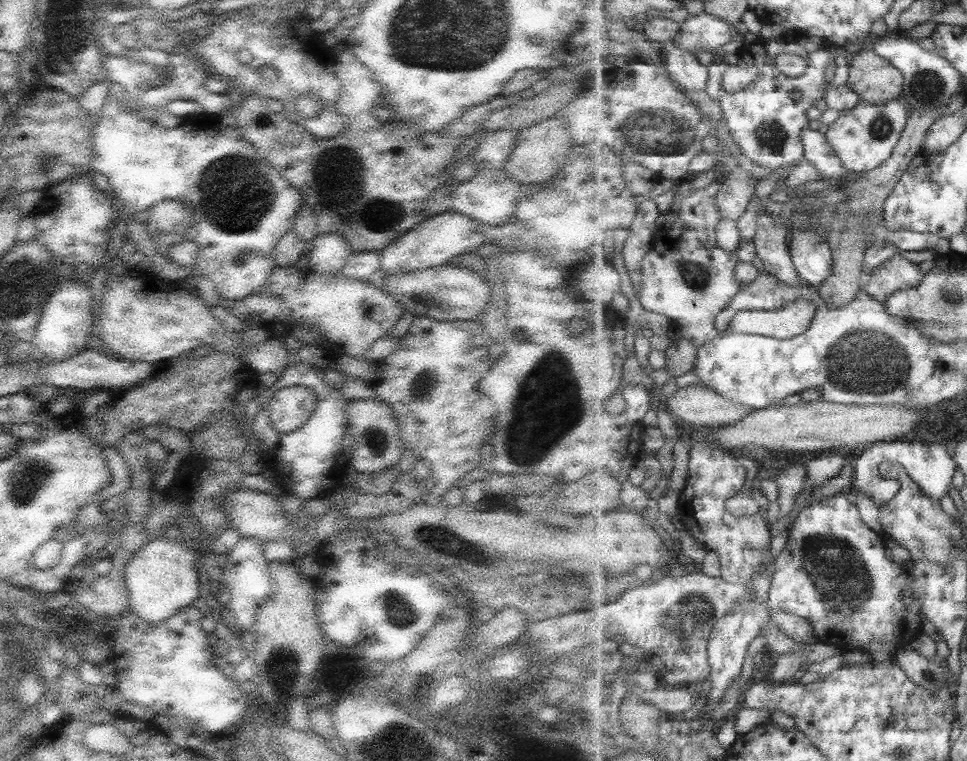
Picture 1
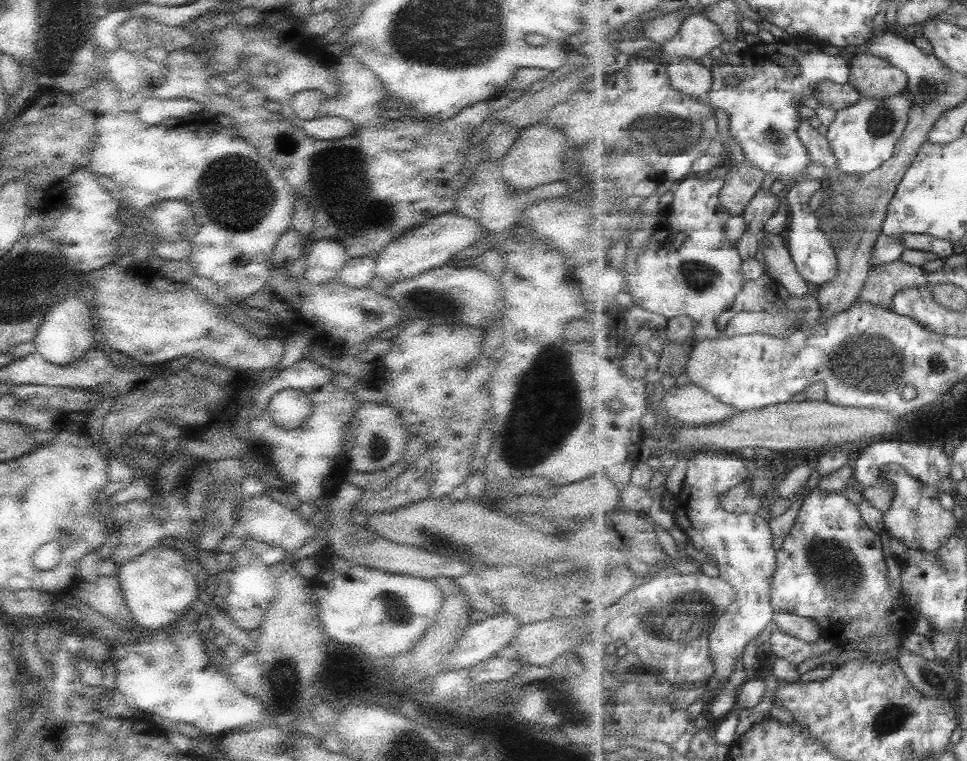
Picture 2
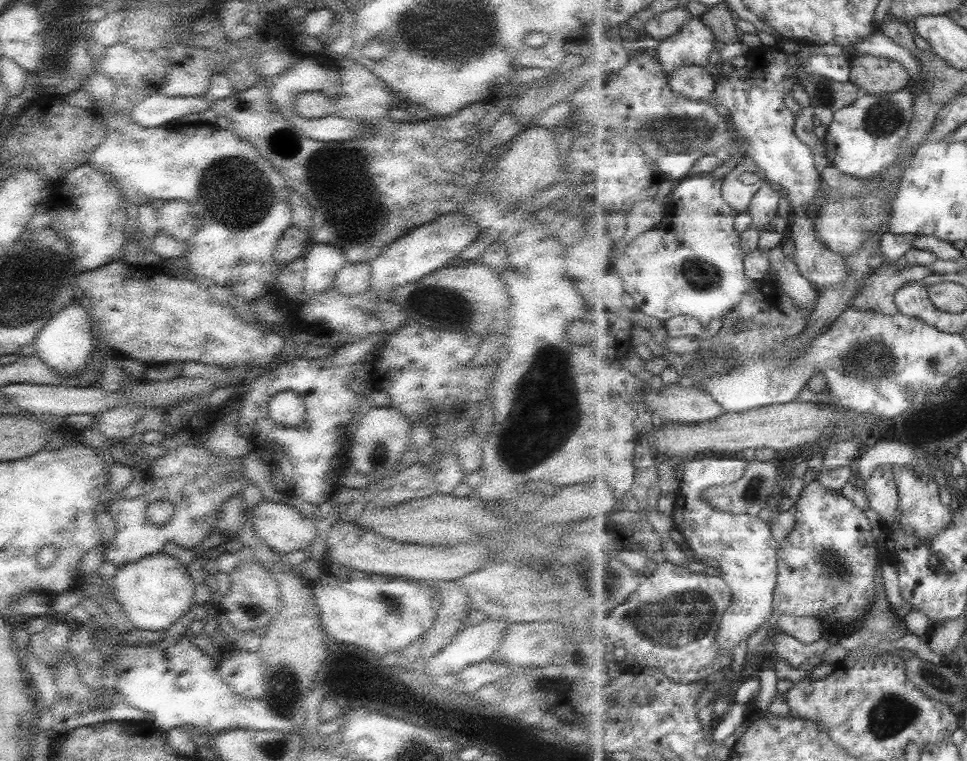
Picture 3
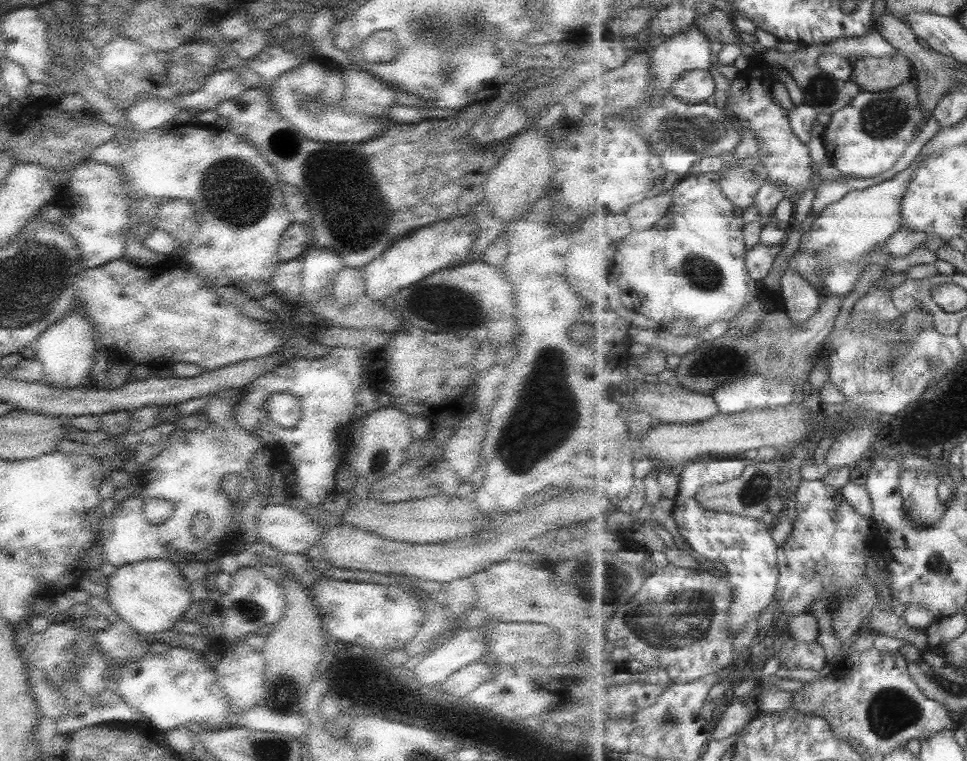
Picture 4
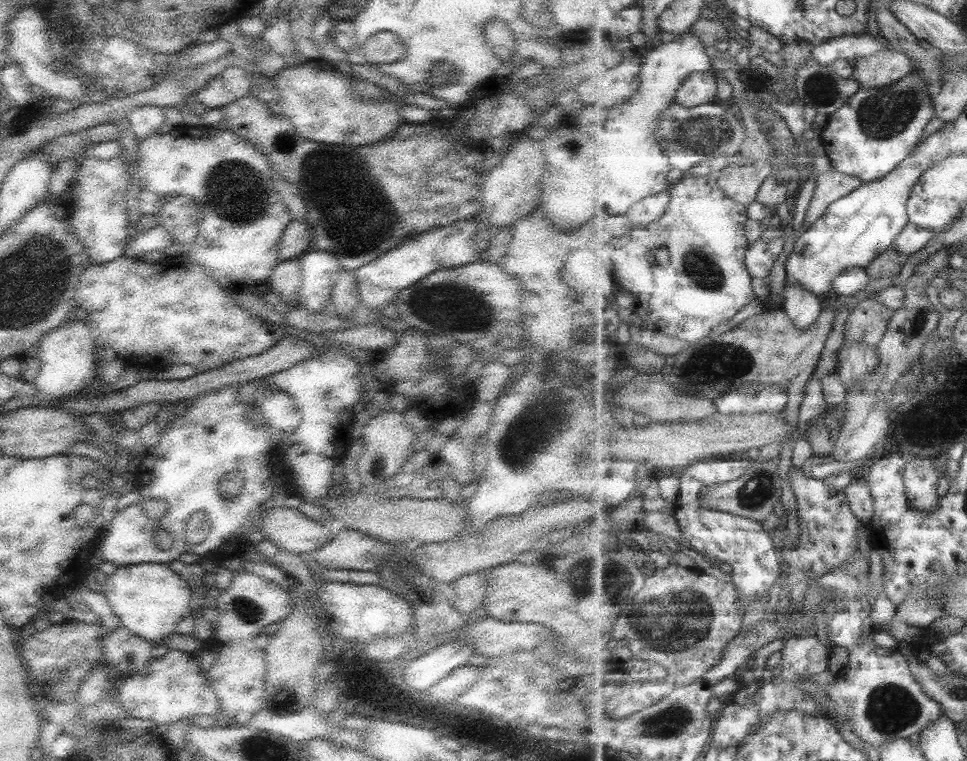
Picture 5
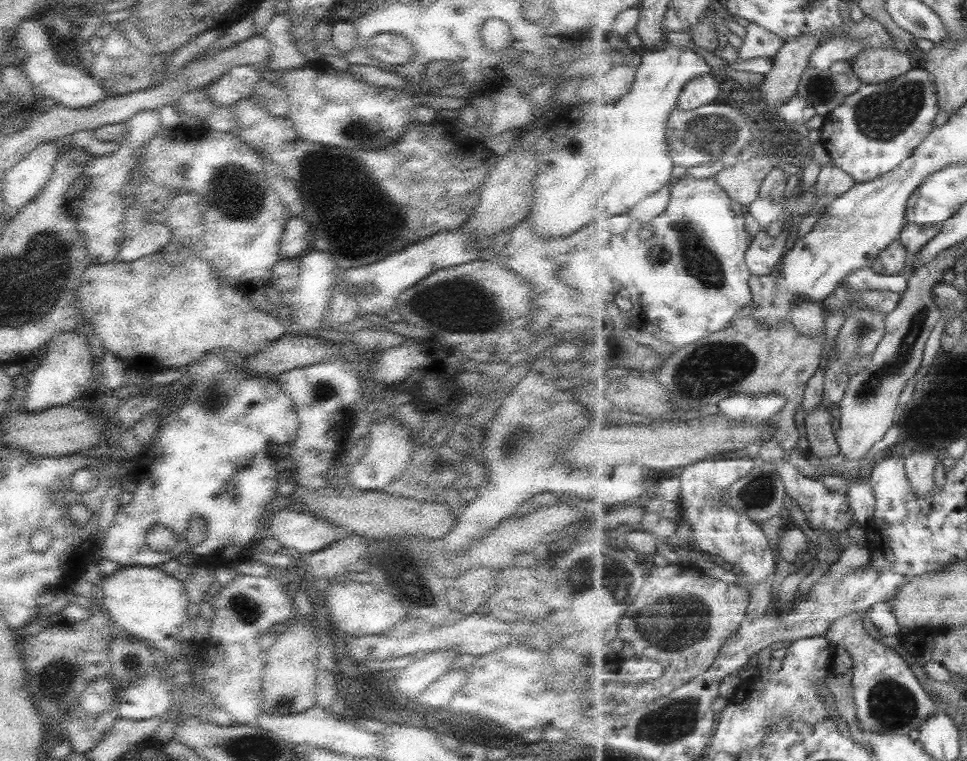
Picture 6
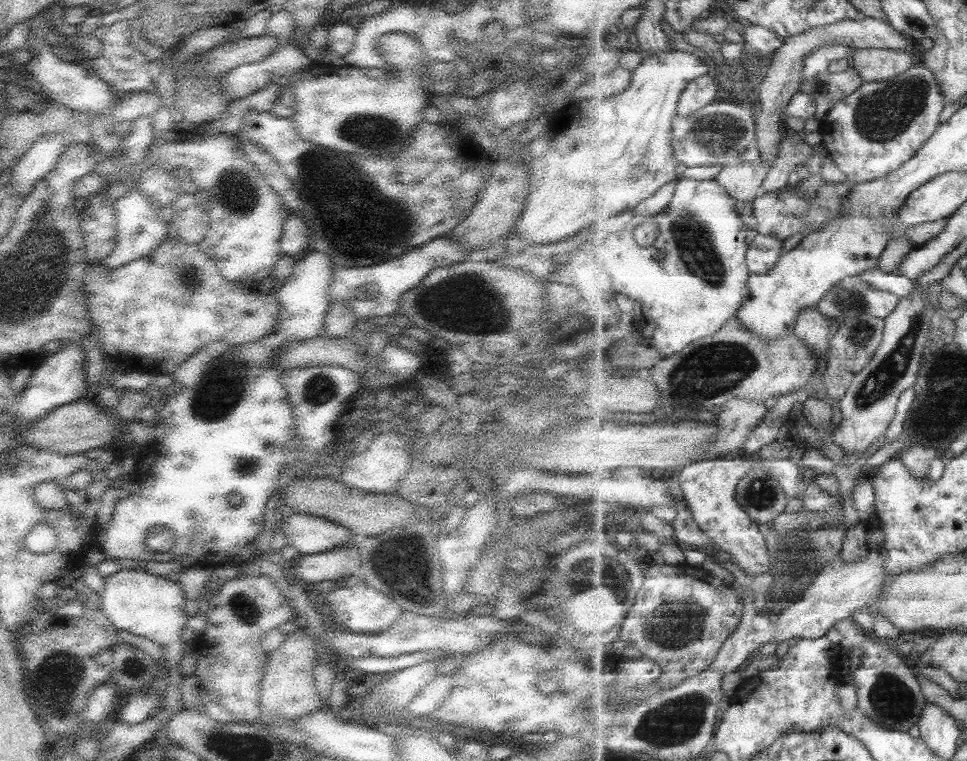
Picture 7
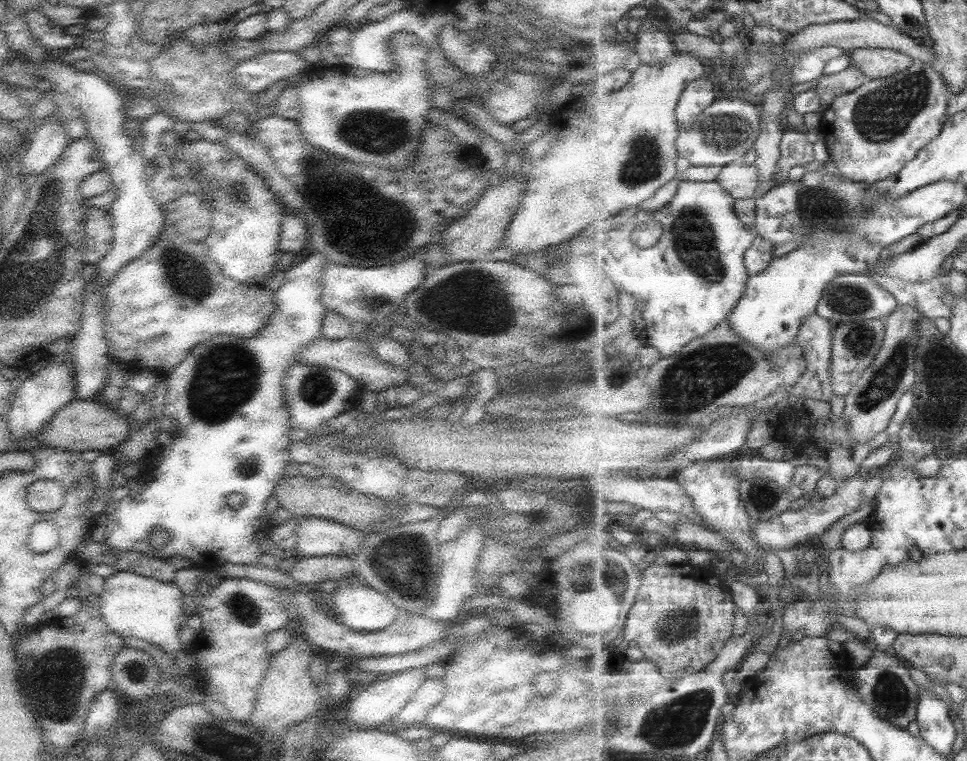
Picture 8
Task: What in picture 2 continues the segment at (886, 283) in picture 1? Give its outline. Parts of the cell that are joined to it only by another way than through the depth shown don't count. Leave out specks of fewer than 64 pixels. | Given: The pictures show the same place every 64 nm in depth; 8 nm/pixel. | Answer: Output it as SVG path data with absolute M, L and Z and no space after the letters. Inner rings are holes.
M904 260L875 267L863 288L860 301L884 308L894 308L895 296L907 288L926 287L929 273L923 266L912 266Z

